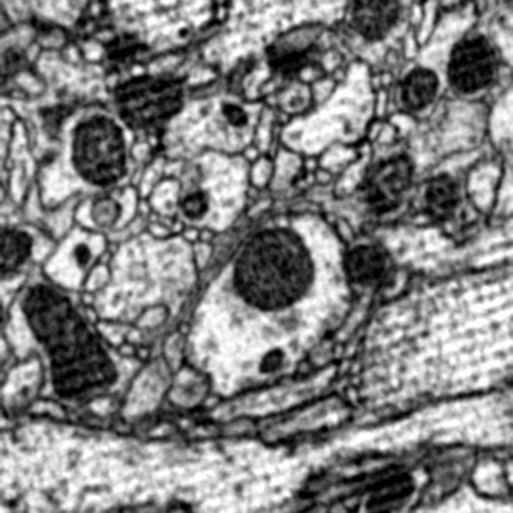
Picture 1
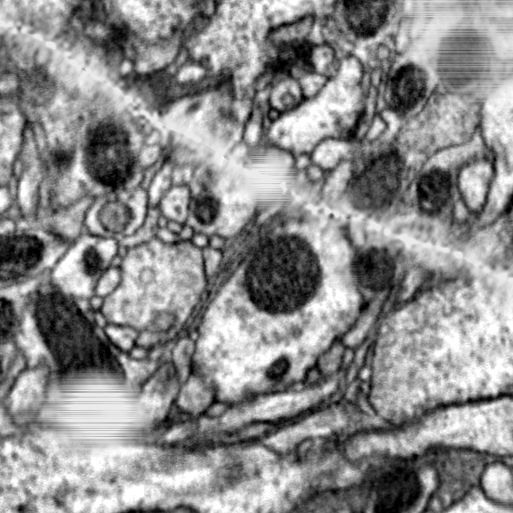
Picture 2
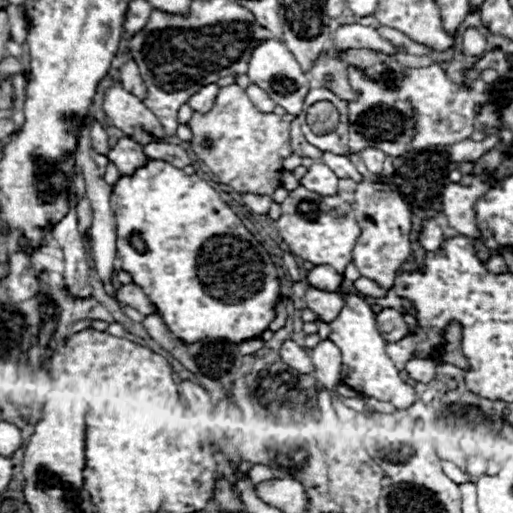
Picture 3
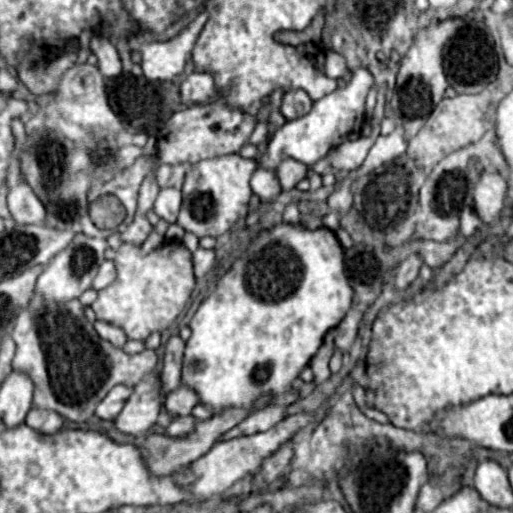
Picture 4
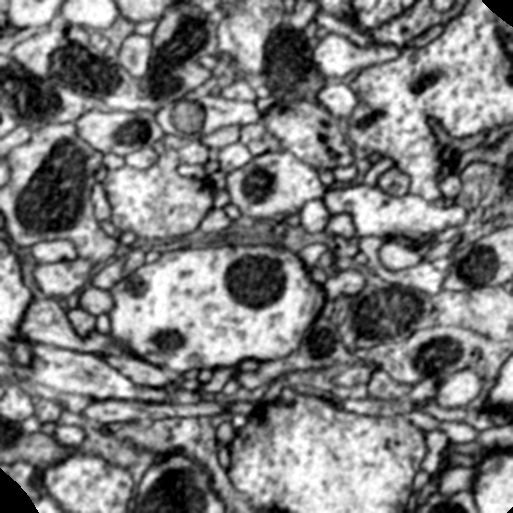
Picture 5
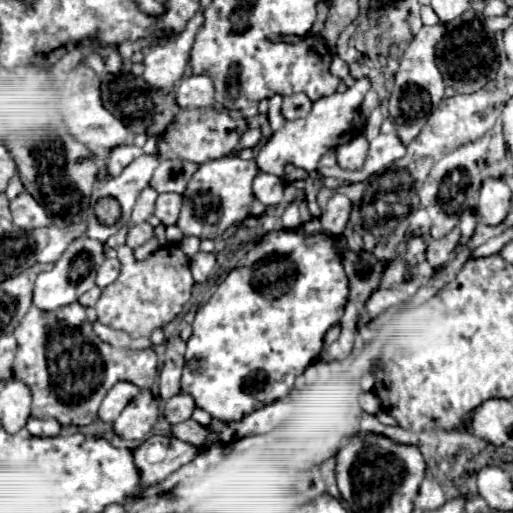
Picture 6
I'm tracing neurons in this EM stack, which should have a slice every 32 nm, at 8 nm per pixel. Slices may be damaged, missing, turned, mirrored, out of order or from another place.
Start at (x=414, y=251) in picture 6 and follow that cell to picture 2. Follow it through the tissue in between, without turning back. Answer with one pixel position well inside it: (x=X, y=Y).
(x=414, y=278)

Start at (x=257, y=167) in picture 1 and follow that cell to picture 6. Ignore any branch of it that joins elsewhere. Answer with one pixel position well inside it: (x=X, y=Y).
(x=269, y=189)

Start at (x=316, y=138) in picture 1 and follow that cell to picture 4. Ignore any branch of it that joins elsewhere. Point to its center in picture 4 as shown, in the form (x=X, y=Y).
(x=307, y=139)

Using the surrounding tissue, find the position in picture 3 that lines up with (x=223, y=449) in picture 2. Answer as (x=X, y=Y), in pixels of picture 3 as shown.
(x=73, y=175)

